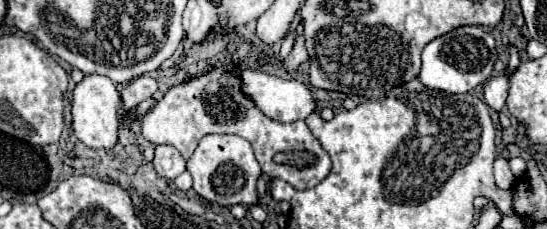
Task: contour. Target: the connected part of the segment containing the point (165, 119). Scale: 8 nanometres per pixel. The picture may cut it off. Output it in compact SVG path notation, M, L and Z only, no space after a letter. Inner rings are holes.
M241 40L231 56L231 64L217 64L217 66L205 70L203 74L193 76L191 80L171 86L167 90L167 94L143 116L141 134L151 144L175 146L185 160L193 154L193 150L197 148L197 144L203 136L235 134L235 136L241 136L251 142L251 146L255 150L255 158L261 164L261 170L267 178L271 178L271 180L281 178L297 190L313 188L329 174L331 158L327 156L327 152L323 150L319 140L315 140L315 136L311 134L311 130L307 128L307 124L303 120L293 122L293 124L281 124L277 120L271 120L271 118L263 116L263 112L259 112L259 108L255 108L255 104L251 104L251 100L247 100L247 96L243 96L243 90L239 88L239 76L235 76L235 72L231 72L231 68L239 68L239 64L245 62L251 48L253 48L251 42ZM283 150L311 150L317 154L317 164L313 168L305 168L303 176L295 176L293 168L273 162L275 152L283 152Z

